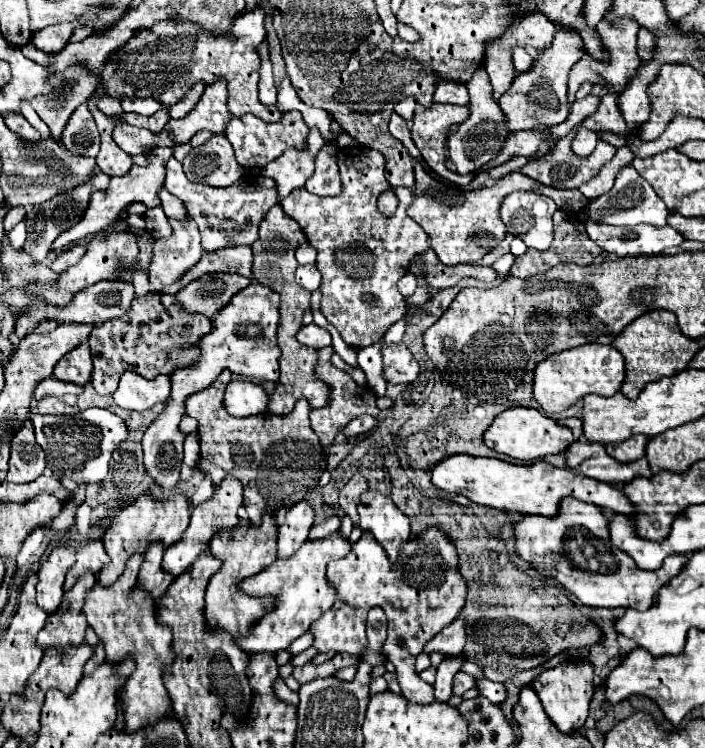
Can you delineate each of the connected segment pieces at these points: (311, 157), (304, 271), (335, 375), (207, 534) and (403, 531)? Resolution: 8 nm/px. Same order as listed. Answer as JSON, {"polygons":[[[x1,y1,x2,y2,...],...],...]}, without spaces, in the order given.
{"polygons":[[[311,128,309,136,305,140,307,148,303,148,303,150,287,148,279,158,275,158,273,162,267,164,267,170,263,170,263,174,267,174,269,178,273,178,277,182,279,198,283,198,285,194,289,194,295,188,305,186,307,178,315,170,317,152,323,148,325,142,327,140,319,132,319,128]],[[311,264,299,266,295,278,297,278,297,284,303,286,305,290,317,290,319,284,321,284,321,274,319,274,319,270,317,270,315,266,311,266]],[[325,346,321,350,317,350,317,366,315,366,315,378,321,380,327,388,329,388,329,402,321,408,311,408,311,428,315,430,315,434,319,436,319,444,323,448,331,446,333,444,333,438,337,436,339,430,343,430,351,418,357,418,357,416,363,416,363,414,371,414,371,416,379,416,379,408,375,404,377,396,375,392,369,388,369,386,361,386,357,384,349,374,345,374,343,370,335,368,331,364,331,354,333,354,333,348,331,346]],[[225,478,225,482,221,482,221,486,213,492,213,496,197,506,193,506,193,512,191,512,191,524,189,528,185,530,185,538,181,538,181,542,177,542,177,546,171,546,169,550,165,550,163,554,163,570,173,574,175,578,179,574,183,574,203,552,209,550,209,544,213,540,213,536,221,530,227,530,227,528,233,528,239,518,237,518,237,510,239,506,243,504,243,490,241,490,241,484,235,480,235,478]],[[369,490,361,494,359,516,361,516,361,524,359,524,361,530,371,532,385,548,387,558,395,562,401,548,411,536,409,518,391,502,389,496]]]}

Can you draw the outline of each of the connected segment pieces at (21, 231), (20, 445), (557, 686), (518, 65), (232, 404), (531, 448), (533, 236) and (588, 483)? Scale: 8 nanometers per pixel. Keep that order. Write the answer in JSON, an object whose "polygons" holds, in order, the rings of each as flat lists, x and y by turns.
{"polygons":[[[21,220,11,232,9,232,9,238,11,238,11,242,13,242,13,246,15,248,23,248,23,242,25,242,25,236,27,236,27,230,25,230,27,226,25,226,25,220]],[[31,420,21,426,21,430,13,436,11,442,11,460,5,480,13,484,27,484,31,480,37,480,45,470,45,452,35,442,33,424]],[[587,658,563,660,559,666,549,668,545,672,541,672,537,678,533,678,531,686,537,692,537,696,541,698,545,712,549,714,549,718,555,722,555,726,561,732,581,730,581,726,587,718,593,690,595,690,595,686,593,686,593,664]],[[513,48,511,50,511,56,513,56,513,64,515,64,515,70,519,72,519,70,529,70,529,66,531,66,531,60,533,60,533,56,525,50,525,48]],[[231,380,225,390,223,406,225,410,235,416,235,418,245,418,251,414,261,414,265,412,267,406,267,394,261,386,253,382,243,382,243,380]],[[513,406,513,408,503,410,499,416,495,416,493,424,483,432,483,444,487,448,507,454,511,458,525,460,525,462,543,458,549,454,559,454,565,450,565,446,573,444,579,438,581,438,581,420,579,418,553,420,535,408,523,408,523,406]],[[517,191,509,194,500,210,507,232,519,236,529,248,547,250,553,240,551,216,557,204,535,192]],[[453,454,431,466,431,482,433,486,445,492,463,494,477,504,499,508,499,510,511,510,517,514,553,516,557,514,557,508,563,496,581,498,583,502,597,504,617,514,627,514,627,516,633,514,633,504,623,496,623,492,617,486,581,476,569,468,555,468,545,460,537,460,533,464,519,466,519,464,509,464,497,458,477,458,469,454]]]}

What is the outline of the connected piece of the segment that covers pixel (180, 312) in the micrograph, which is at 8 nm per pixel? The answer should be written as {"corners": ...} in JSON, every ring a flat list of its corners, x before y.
{"corners":[[147,294,135,298,125,318,115,318,93,328,89,336,93,354,91,384,97,394,109,396,117,390,117,382,123,372,135,372,145,378,173,374,177,368,185,368,191,360,199,358,199,342,211,330,211,318,187,312,173,294]]}

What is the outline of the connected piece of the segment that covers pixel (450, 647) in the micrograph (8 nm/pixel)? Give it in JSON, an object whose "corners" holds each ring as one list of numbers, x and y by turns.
{"corners":[[457,618,449,626,445,626,437,636,433,636,423,652,443,652,443,654,461,654,465,646,465,620]]}

